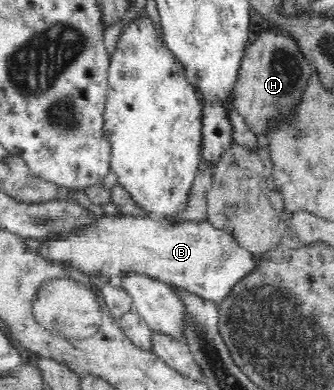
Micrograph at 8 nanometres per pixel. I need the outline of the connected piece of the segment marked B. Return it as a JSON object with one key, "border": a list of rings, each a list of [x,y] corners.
{"border":[[[102,216],[101,220],[97,221],[96,227],[88,228],[79,234],[62,236],[61,239],[48,241],[41,244],[36,252],[54,263],[72,261],[78,270],[87,275],[105,273],[108,277],[116,277],[124,271],[125,273],[133,271],[163,283],[172,281],[173,285],[185,287],[194,295],[218,302],[226,299],[238,282],[252,274],[258,263],[256,253],[252,253],[242,246],[233,234],[216,229],[208,220],[172,224],[172,222],[156,216]]]}

